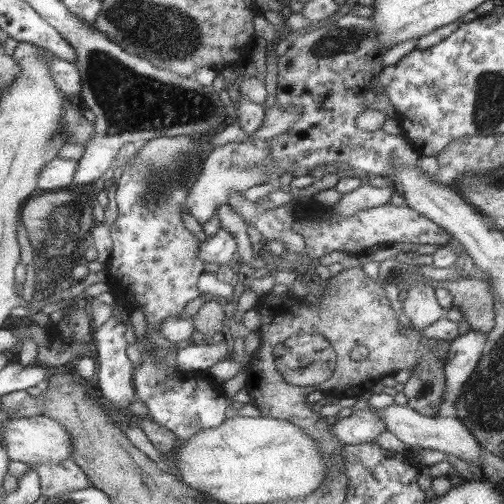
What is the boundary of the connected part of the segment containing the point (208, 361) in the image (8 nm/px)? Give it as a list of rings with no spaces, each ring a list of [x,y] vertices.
[[[218,338],[205,345],[186,343],[176,350],[175,362],[179,371],[201,371],[210,368],[212,364],[226,358],[230,350],[230,342]]]

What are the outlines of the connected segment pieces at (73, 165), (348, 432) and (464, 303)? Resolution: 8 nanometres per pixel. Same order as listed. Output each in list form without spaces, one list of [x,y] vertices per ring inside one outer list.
[[[53,157],[41,167],[37,188],[39,190],[57,191],[72,187],[73,173],[77,169],[77,161]]]
[[[365,407],[352,411],[347,417],[334,419],[331,432],[341,445],[357,445],[374,442],[386,428],[373,408]]]
[[[423,276],[419,277],[419,281],[434,289],[438,287],[448,290],[452,296],[453,307],[459,308],[470,331],[487,334],[493,328],[494,308],[491,294],[489,294],[489,283],[477,278],[437,282]]]

